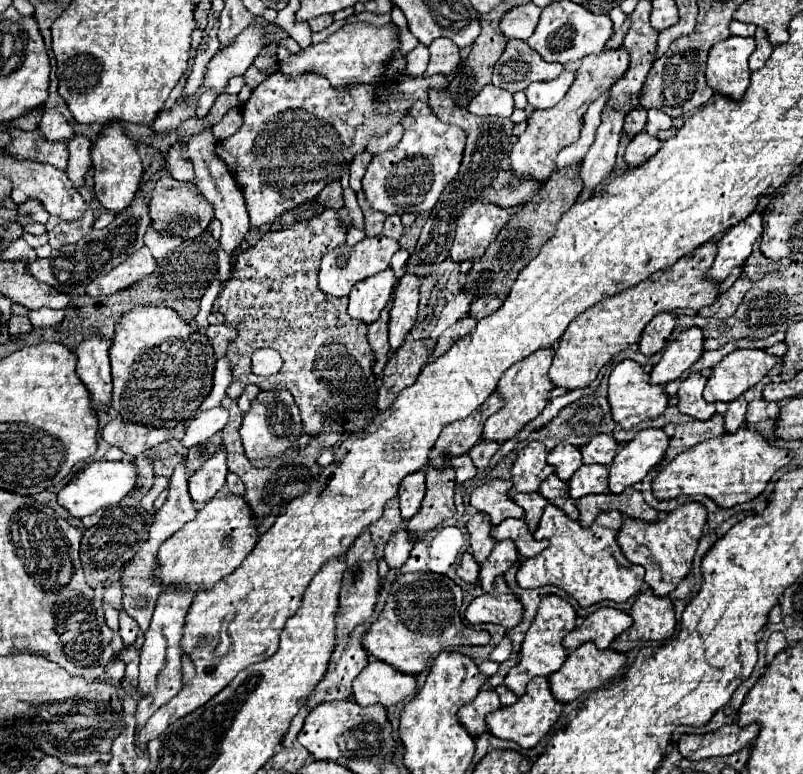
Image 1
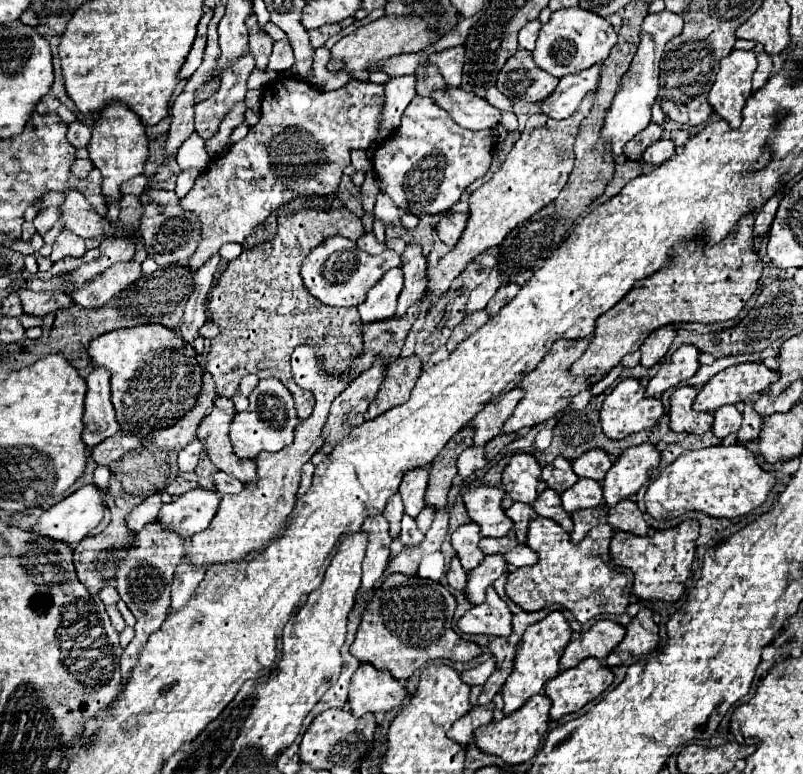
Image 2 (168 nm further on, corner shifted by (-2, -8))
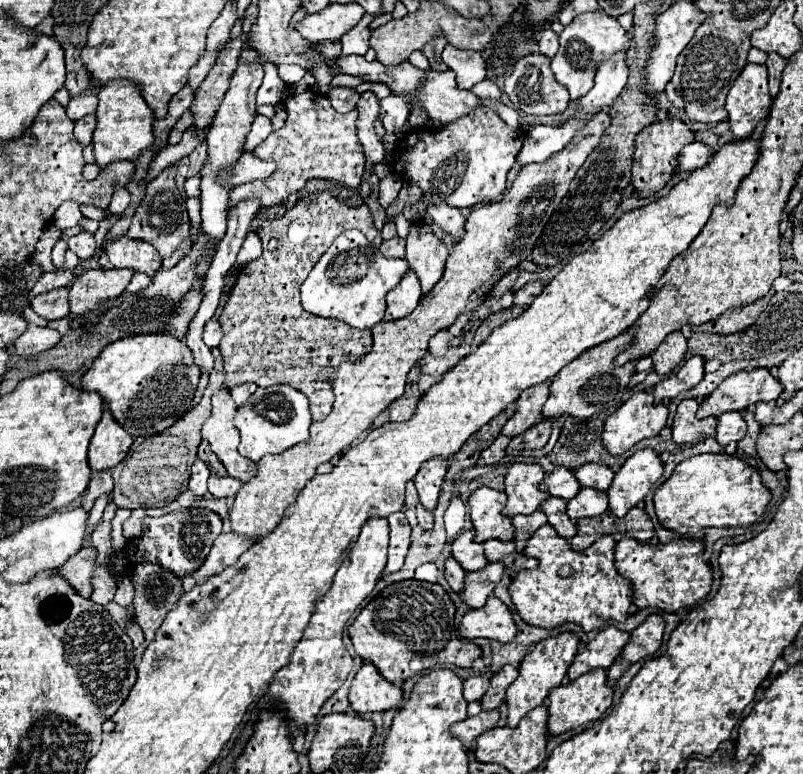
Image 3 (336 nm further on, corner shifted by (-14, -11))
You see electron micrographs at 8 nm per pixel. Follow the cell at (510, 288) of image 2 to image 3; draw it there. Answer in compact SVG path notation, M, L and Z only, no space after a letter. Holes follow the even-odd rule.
M534 281L534 283L526 283L524 287L520 287L518 291L514 291L514 305L530 305L534 301L534 297L538 297L544 289L542 281Z

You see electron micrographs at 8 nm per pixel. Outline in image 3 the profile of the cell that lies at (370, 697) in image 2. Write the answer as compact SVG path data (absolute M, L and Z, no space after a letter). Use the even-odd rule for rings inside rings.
M364 663L352 681L348 699L356 713L368 717L368 713L384 713L392 707L402 707L404 691L382 679L372 663Z

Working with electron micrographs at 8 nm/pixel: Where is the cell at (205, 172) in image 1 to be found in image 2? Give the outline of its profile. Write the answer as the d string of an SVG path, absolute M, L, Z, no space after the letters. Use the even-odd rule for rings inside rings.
M248 52L242 60L238 60L238 64L234 64L234 68L228 68L224 72L218 92L214 96L210 96L208 100L196 104L194 126L196 126L198 136L208 140L208 138L212 138L212 134L216 134L226 112L234 104L244 100L246 90L248 90L246 82L248 82L254 68L256 68L256 62L252 58L252 54Z

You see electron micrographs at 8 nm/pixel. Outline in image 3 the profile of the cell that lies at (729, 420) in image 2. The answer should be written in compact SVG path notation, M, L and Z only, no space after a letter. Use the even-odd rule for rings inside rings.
M730 411L730 413L722 413L718 417L718 427L716 427L716 441L720 445L728 445L730 441L740 441L746 435L748 427L746 421L742 419L740 413Z

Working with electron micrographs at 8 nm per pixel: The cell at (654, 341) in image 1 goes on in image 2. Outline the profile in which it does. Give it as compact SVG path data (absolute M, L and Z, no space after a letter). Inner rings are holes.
M662 326L662 328L654 330L654 332L646 338L646 342L642 344L642 348L640 348L640 352L642 352L640 364L642 364L644 368L652 368L654 364L658 364L658 362L666 356L666 352L668 352L668 348L670 348L674 336L676 336L674 326Z

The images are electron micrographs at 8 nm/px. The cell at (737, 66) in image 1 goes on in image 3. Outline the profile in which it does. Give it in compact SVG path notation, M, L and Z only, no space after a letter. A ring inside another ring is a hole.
M748 63L726 97L728 123L736 139L746 139L770 109L766 65Z

